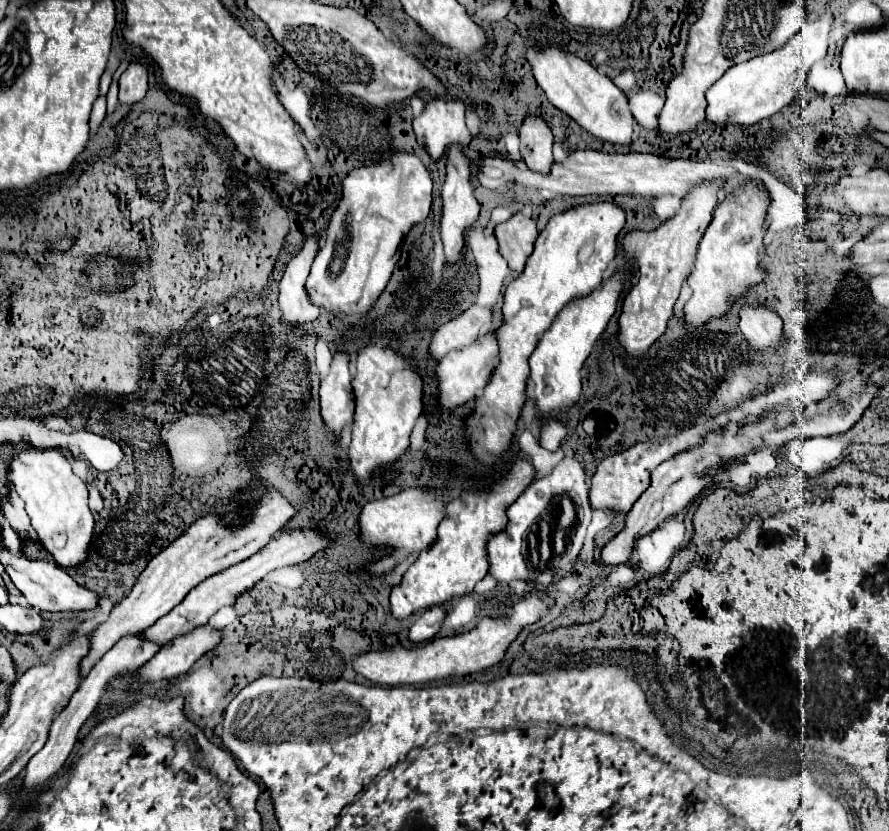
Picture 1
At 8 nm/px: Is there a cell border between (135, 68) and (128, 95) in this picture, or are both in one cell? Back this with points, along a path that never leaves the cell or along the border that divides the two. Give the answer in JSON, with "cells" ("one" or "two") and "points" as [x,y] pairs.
{"cells":"one","points":[[130,82]]}

